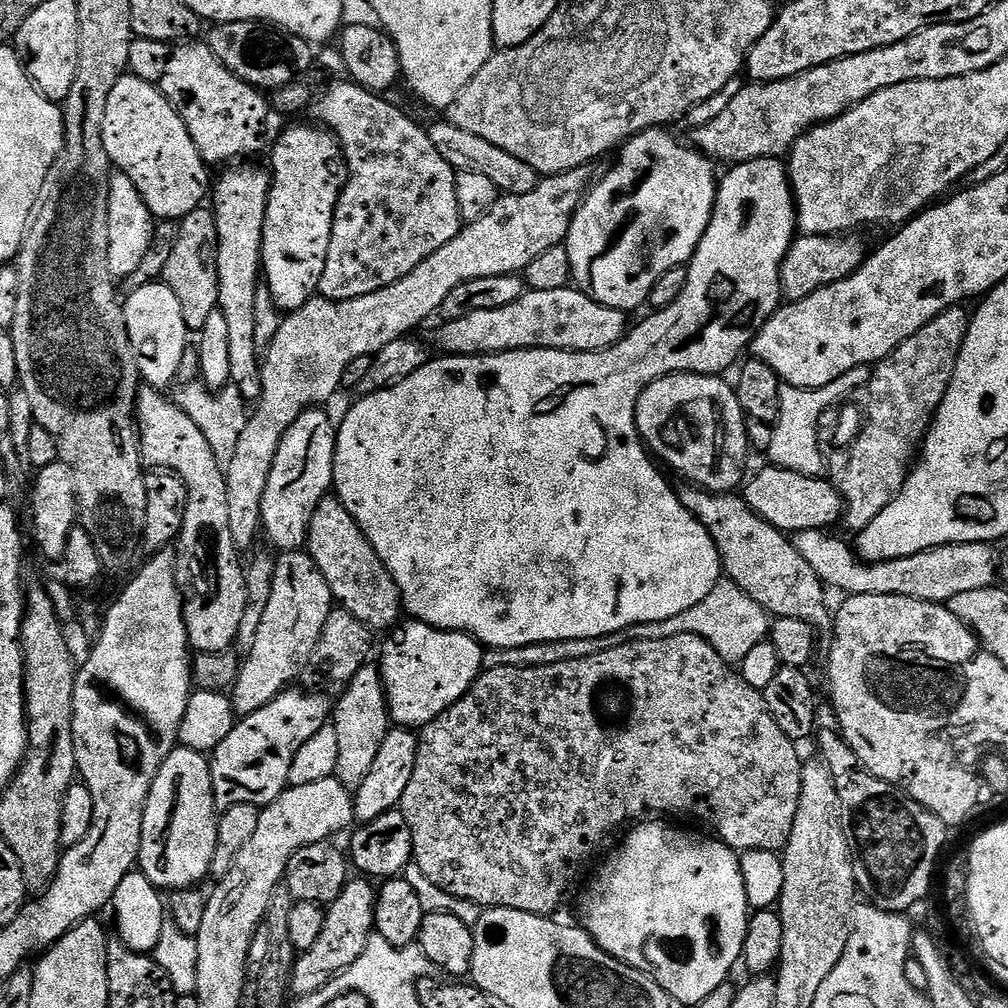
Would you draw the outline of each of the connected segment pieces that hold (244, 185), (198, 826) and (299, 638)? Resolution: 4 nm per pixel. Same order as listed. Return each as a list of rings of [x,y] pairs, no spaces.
[[[232,166],[220,176],[220,181],[215,181],[214,187],[210,192],[210,207],[212,213],[216,215],[216,225],[218,226],[218,302],[220,303],[220,311],[227,323],[227,339],[228,348],[230,350],[230,380],[231,387],[239,390],[241,397],[245,402],[259,401],[262,394],[262,349],[258,346],[258,341],[254,339],[254,294],[256,289],[261,287],[262,284],[262,265],[260,263],[260,255],[262,254],[262,230],[264,229],[264,223],[266,222],[266,206],[268,205],[268,191],[272,185],[272,177],[267,171],[264,172],[260,168],[240,168],[244,166]]]
[[[177,746],[164,759],[150,786],[150,794],[142,818],[139,871],[159,890],[194,888],[201,883],[199,880],[203,876],[209,875],[210,862],[214,862],[214,850],[217,846],[218,809],[214,802],[214,782],[209,757],[205,753]]]
[[[307,551],[280,552],[273,576],[273,593],[255,635],[254,646],[243,657],[236,683],[230,689],[232,709],[243,718],[262,710],[307,669],[316,652],[327,616],[334,609],[332,591]]]

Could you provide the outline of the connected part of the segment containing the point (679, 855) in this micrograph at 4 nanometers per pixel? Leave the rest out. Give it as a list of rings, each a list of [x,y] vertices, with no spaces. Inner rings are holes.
[[[652,818],[647,822],[637,823],[633,827],[636,829],[625,838],[620,852],[614,853],[597,870],[596,877],[589,882],[588,889],[585,890],[584,897],[580,900],[581,921],[579,920],[579,923],[584,931],[596,941],[596,945],[602,950],[606,950],[606,954],[610,954],[616,960],[623,962],[623,964],[628,964],[631,968],[637,968],[639,972],[648,973],[654,982],[658,982],[658,986],[662,986],[662,990],[668,992],[669,997],[675,1003],[677,1000],[680,1004],[694,1006],[698,1002],[702,1002],[702,998],[714,994],[714,990],[718,990],[718,986],[725,984],[729,979],[728,975],[732,972],[732,967],[741,963],[750,915],[748,899],[746,898],[746,886],[742,882],[739,855],[733,849],[724,845],[723,840],[719,838],[707,840],[704,836],[695,836],[694,833],[683,832],[680,828],[667,828],[666,825],[659,824],[656,820],[659,819]]]

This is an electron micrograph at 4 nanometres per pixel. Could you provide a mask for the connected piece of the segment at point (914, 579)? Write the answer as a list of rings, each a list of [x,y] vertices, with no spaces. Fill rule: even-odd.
[[[815,528],[795,533],[794,543],[798,554],[810,562],[814,574],[829,589],[837,588],[848,596],[878,594],[879,596],[905,596],[922,602],[947,605],[950,598],[969,590],[991,588],[998,580],[998,552],[987,544],[943,544],[906,558],[869,564],[861,560],[853,545],[839,540],[828,530]]]

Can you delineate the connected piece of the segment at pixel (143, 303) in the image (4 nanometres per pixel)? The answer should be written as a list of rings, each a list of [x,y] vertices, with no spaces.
[[[157,282],[142,286],[142,290],[127,293],[123,306],[126,330],[130,334],[141,381],[149,388],[167,389],[167,384],[180,372],[180,363],[184,360],[184,351],[190,339],[178,297],[174,290],[170,290],[170,286]]]

